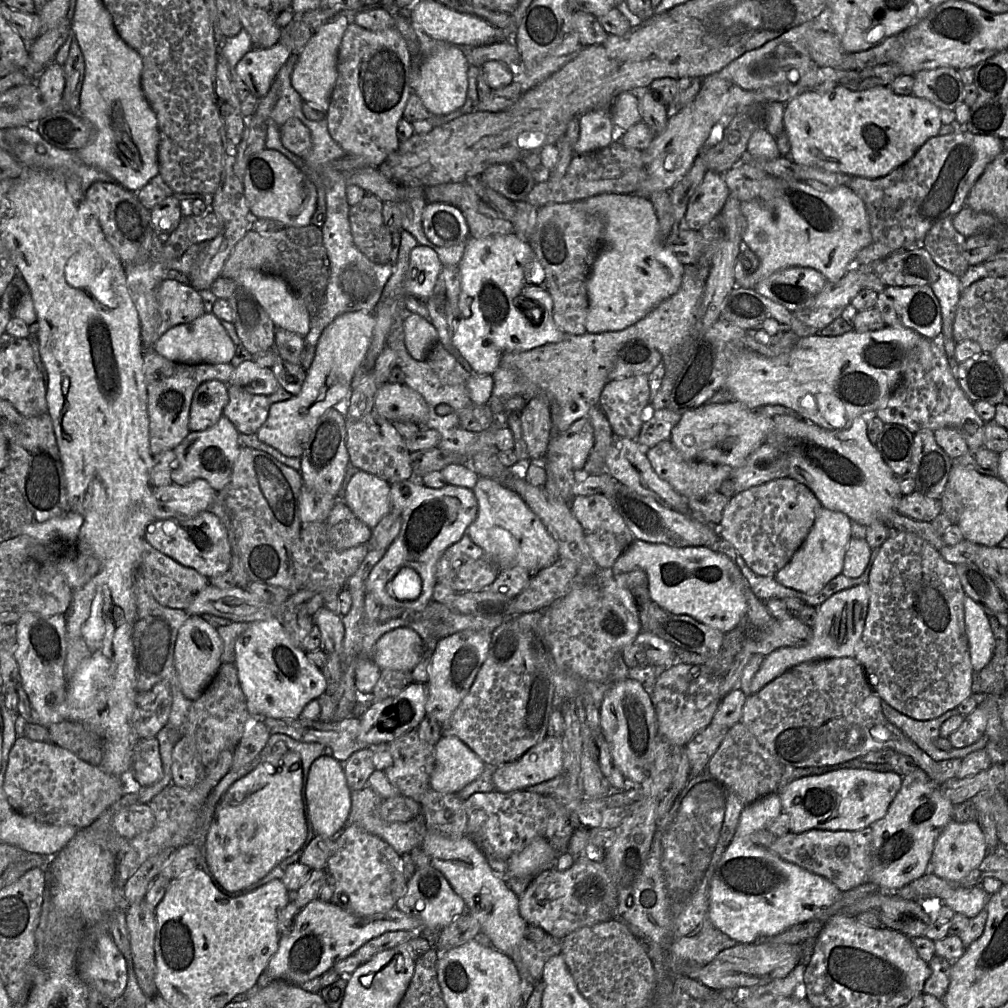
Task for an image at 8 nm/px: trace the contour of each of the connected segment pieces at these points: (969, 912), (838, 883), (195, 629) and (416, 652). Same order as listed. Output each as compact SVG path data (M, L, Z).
M982 886L956 887L948 897L940 899L940 902L971 919L985 909L989 896Z
M872 829L820 830L778 836L767 848L785 861L831 881L842 893L870 880Z
M189 616L180 627L174 648L174 667L183 695L194 701L209 686L221 667L222 642L217 633L201 616Z
M400 627L384 634L375 644L370 658L380 670L412 672L423 657L424 644L411 628Z

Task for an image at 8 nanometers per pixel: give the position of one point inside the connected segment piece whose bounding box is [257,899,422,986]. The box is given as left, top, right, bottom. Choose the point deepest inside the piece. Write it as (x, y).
(323, 933)

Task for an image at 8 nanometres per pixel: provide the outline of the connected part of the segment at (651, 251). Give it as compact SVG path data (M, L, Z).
M604 194L584 200L585 209L589 212L596 212L601 216L604 222L604 234L603 245L599 251L597 258L591 268L588 280L587 280L587 293L589 300L588 314L586 318L586 331L588 333L602 333L607 331L619 331L623 330L647 316L656 306L662 303L664 300L675 294L681 284L684 276L684 266L676 259L666 245L666 237L661 233L661 226L656 216L652 203L648 198L639 197L632 194Z

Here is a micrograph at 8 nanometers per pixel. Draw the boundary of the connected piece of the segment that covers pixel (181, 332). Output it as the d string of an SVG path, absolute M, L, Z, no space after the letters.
M205 313L185 324L166 331L154 344L153 350L172 362L184 364L225 364L230 363L235 346L221 321L213 313Z

